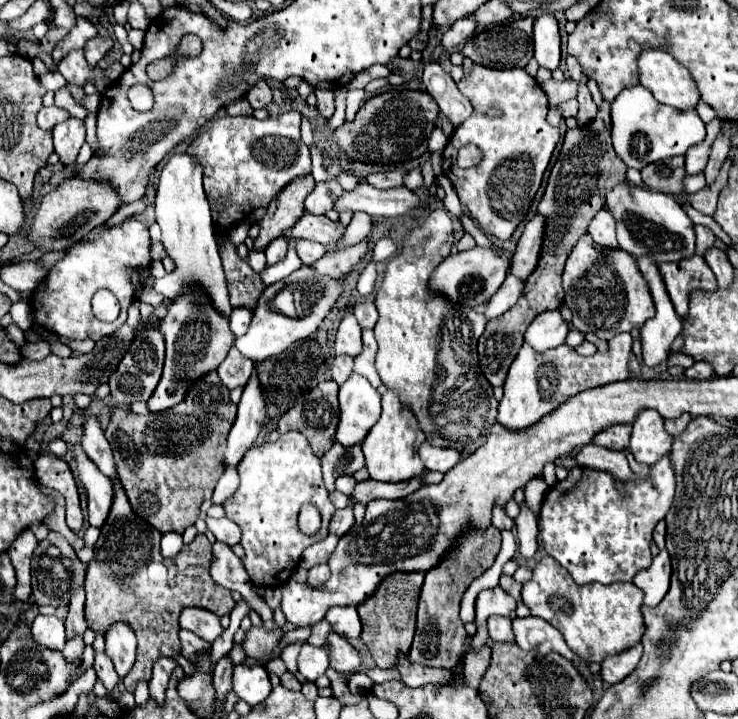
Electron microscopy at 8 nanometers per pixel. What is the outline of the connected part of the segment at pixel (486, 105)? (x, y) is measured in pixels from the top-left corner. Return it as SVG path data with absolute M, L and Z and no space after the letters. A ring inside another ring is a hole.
M474 63L470 73L458 81L458 89L470 99L474 111L456 127L444 149L444 175L452 181L462 207L468 209L484 233L508 239L528 213L560 139L560 129L548 123L548 97L522 67L496 71ZM492 109L500 111L500 115L490 117L488 111ZM468 143L482 151L482 161L476 167L462 169L456 163L456 155Z

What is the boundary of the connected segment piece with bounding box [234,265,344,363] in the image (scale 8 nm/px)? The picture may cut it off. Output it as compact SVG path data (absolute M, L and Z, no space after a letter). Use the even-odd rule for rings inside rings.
M304 265L296 273L292 273L292 275L288 279L282 279L280 283L274 283L268 289L264 289L264 293L260 295L258 305L254 309L252 321L248 325L248 331L240 339L236 339L236 343L234 343L234 347L242 355L246 355L248 359L252 359L254 363L260 363L260 361L264 361L268 357L274 357L274 355L286 351L298 339L310 337L318 329L318 325L322 323L322 319L328 315L328 311L334 307L334 303L340 297L340 293L344 291L342 281L330 279L326 275L318 275L316 271L312 271L310 267L304 267ZM292 275L294 275L294 279L292 279ZM290 283L296 285L294 287L294 297L298 299L298 303L302 303L300 305L300 311L298 311L298 317L288 317L288 315L280 313L278 309L274 309L276 295L284 287L288 287Z

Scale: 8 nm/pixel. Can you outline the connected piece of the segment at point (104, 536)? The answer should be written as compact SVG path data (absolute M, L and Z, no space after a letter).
M118 477L112 479L112 485L112 509L100 529L96 555L86 567L84 609L88 627L94 631L106 631L116 621L124 621L134 629L138 637L136 663L124 677L126 691L134 691L140 679L150 679L154 659L178 653L178 615L184 607L202 607L216 615L228 615L236 601L228 589L210 577L212 547L206 535L196 535L174 559L164 559L160 553L160 533L132 511Z

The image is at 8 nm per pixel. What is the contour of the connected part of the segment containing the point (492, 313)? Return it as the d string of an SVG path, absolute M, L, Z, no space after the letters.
M508 275L506 281L502 283L500 291L496 291L496 295L492 295L492 299L486 303L484 317L488 321L492 321L492 319L504 315L510 307L514 307L514 303L518 301L522 289L524 289L524 281L516 279L514 275Z

